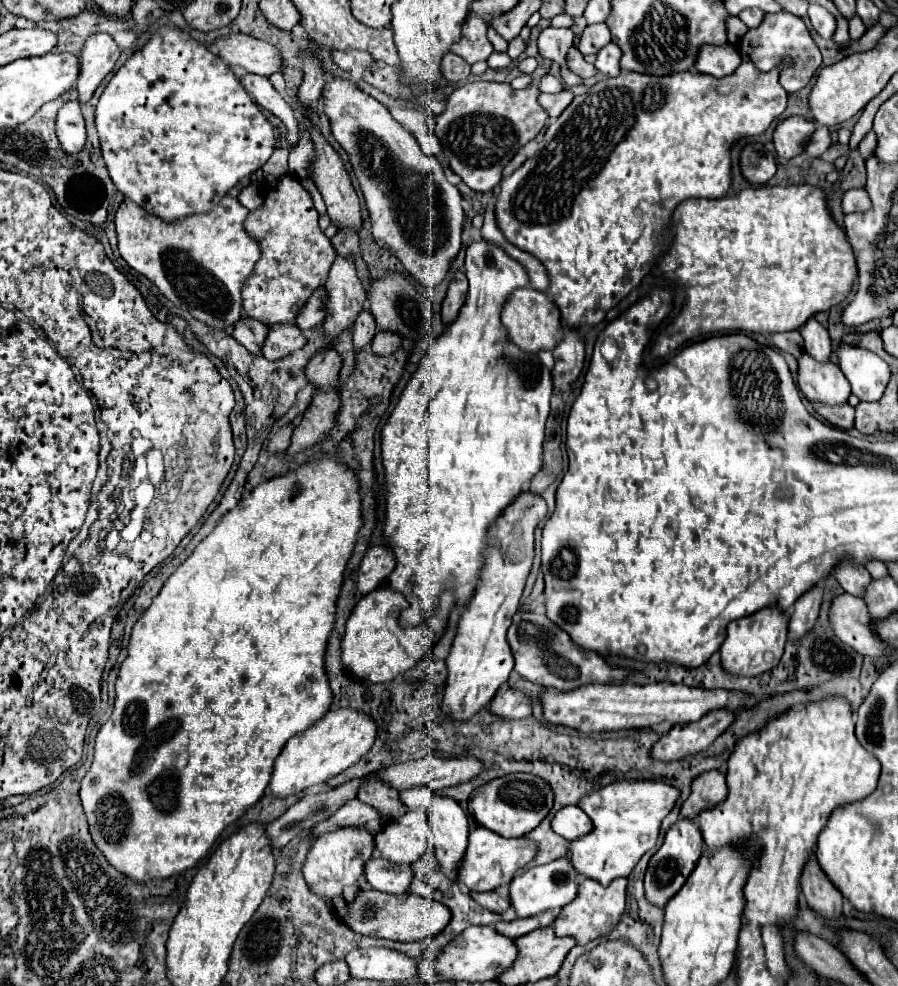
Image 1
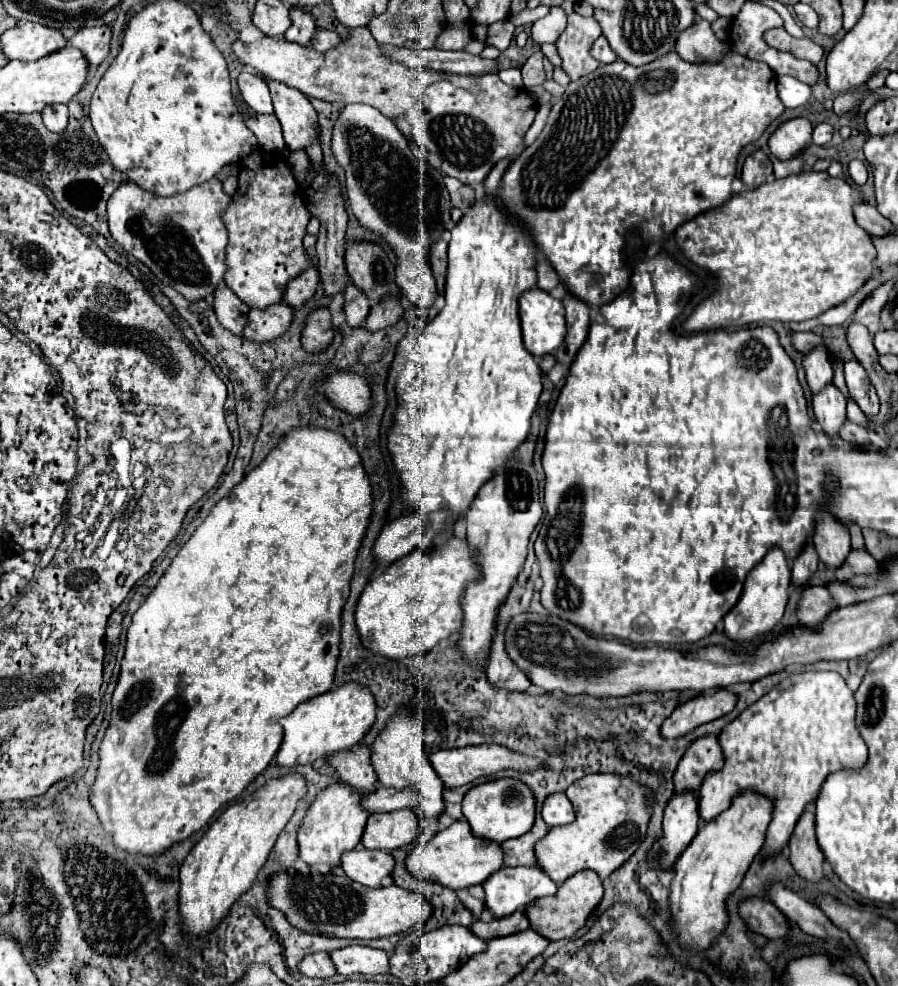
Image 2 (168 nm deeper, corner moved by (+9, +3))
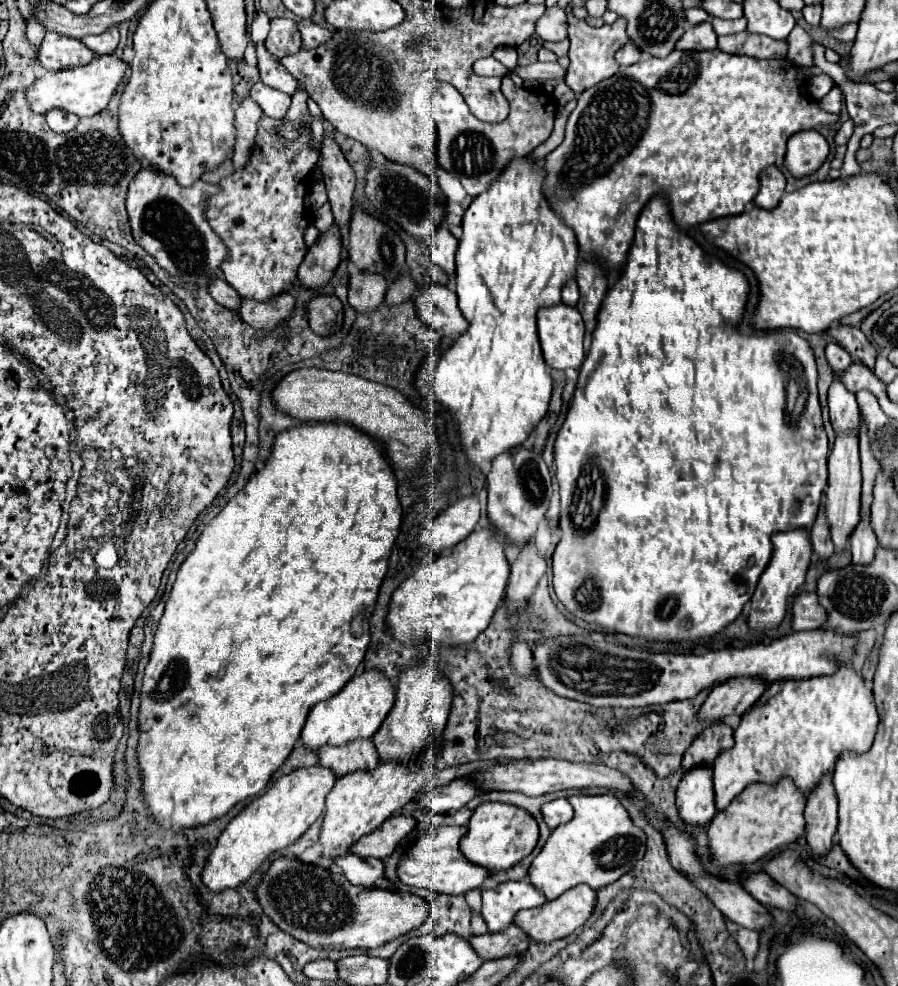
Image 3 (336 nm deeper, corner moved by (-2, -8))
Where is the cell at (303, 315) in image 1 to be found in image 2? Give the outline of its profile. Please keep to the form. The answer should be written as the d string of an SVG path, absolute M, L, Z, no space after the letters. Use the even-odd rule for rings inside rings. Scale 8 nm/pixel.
M315 263L305 269L305 273L299 273L293 281L289 281L287 289L285 289L285 301L291 305L291 307L299 307L303 305L309 297L315 295L317 287L319 287L319 273L317 273L317 267Z

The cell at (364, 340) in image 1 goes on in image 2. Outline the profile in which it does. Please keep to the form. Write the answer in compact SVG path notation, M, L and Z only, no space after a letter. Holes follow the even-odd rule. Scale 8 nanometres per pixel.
M347 283L343 295L345 295L345 315L347 315L347 323L351 327L359 327L365 321L369 309L371 309L371 301L353 283Z

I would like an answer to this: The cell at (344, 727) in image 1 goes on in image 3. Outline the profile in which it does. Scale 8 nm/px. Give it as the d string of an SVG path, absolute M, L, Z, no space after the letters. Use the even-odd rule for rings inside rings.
M364 672L352 678L336 696L316 704L302 730L302 746L310 752L318 752L322 746L346 746L354 740L370 740L388 712L394 706L394 686L380 676L380 672Z

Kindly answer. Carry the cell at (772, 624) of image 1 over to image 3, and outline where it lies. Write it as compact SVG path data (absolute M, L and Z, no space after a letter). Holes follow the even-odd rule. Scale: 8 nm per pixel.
M806 530L780 532L772 538L772 544L774 544L772 560L758 580L758 588L752 596L752 604L750 604L750 612L748 612L748 626L752 630L760 630L760 632L774 630L782 624L782 620L788 612L790 598L794 598L798 588L804 584L804 578L806 578L806 572L810 566L810 556L812 556L812 546L810 546Z

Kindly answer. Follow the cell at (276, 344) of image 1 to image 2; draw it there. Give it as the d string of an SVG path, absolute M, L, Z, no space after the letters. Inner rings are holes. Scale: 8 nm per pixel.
M285 301L269 309L249 309L243 335L253 341L271 341L289 329L291 319L293 307L285 305Z

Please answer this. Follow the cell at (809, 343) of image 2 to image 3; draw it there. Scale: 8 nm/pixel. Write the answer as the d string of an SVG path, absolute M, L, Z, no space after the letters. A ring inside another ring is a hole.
M828 344L826 346L826 360L828 360L828 364L830 364L830 368L832 368L836 378L840 378L852 364L850 354L838 344Z

